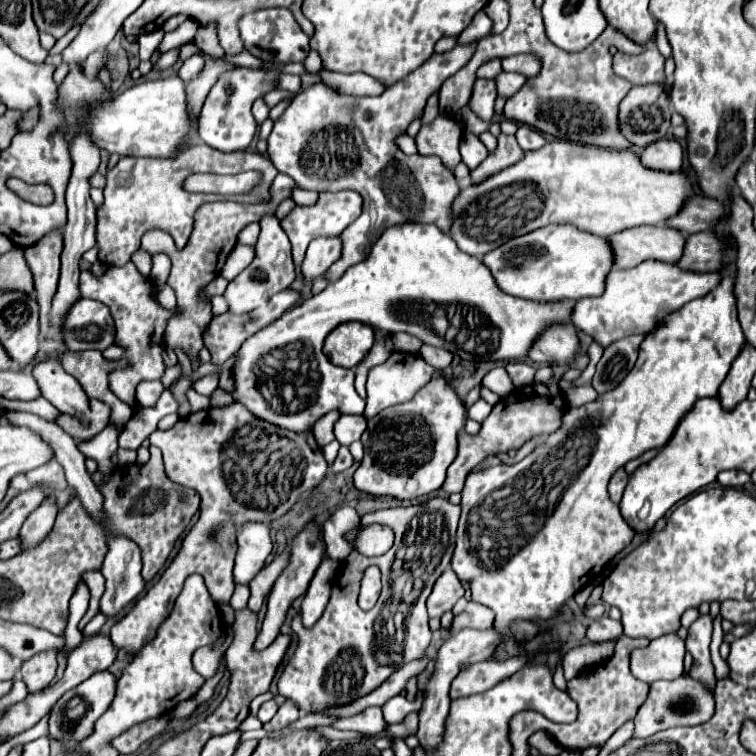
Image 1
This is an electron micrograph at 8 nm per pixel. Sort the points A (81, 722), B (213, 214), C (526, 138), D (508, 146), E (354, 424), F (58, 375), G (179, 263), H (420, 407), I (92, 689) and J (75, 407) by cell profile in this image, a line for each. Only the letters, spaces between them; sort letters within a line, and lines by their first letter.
A I
B G
C
D
E
F J
H

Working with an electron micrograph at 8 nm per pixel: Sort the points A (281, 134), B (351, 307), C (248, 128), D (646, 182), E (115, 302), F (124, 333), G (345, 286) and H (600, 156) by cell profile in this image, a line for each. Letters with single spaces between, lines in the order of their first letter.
A
B G
C
D H
E F

